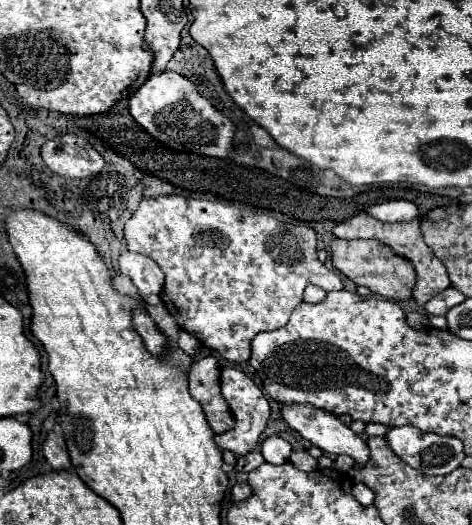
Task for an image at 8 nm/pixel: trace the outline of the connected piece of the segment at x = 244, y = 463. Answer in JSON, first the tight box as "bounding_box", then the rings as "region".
{"bounding_box":[235,451,265,473],"region":[[[253,451],[253,453],[247,453],[247,455],[239,457],[235,467],[237,467],[237,471],[241,471],[241,473],[249,473],[249,471],[255,471],[263,461],[265,461],[263,455],[261,455],[259,451]]]}

